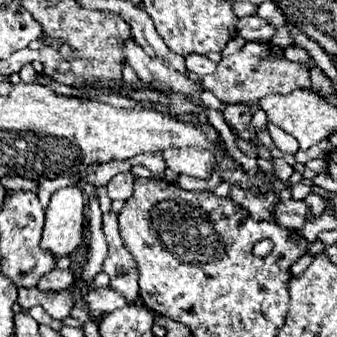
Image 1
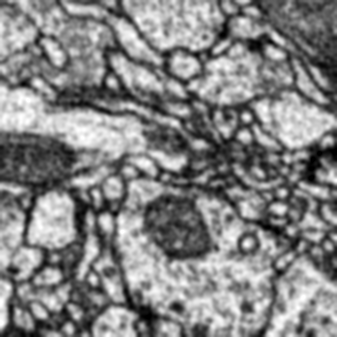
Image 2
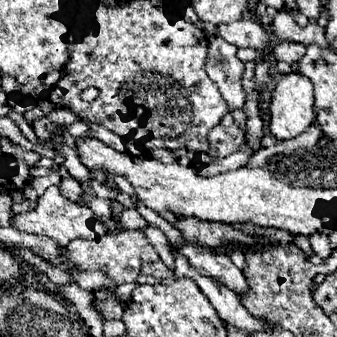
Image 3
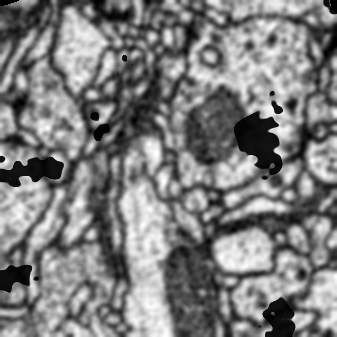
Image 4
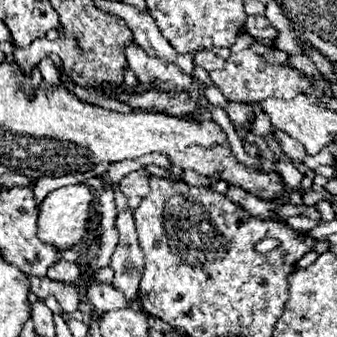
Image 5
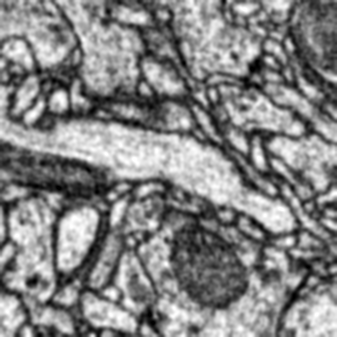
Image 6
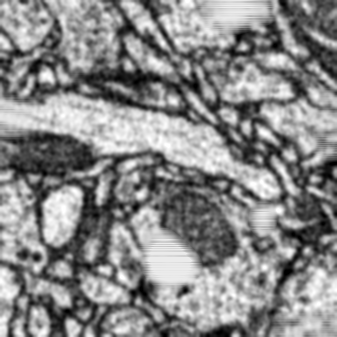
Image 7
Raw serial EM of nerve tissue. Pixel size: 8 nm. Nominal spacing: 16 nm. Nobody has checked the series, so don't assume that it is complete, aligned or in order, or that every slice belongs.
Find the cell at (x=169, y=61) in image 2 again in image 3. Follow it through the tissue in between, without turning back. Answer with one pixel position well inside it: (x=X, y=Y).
(x=157, y=269)

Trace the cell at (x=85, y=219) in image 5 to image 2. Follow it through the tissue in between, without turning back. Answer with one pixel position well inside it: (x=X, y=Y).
(x=54, y=221)

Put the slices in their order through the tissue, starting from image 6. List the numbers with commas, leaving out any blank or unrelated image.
6, 7, 3, 5, 1, 4, 2

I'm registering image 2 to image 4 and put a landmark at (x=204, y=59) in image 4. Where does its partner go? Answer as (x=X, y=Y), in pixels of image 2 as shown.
(x=247, y=237)

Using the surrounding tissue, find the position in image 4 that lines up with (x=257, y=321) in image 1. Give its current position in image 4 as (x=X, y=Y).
(x=281, y=40)

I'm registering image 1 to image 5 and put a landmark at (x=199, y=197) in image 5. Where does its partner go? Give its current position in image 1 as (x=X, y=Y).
(x=198, y=202)

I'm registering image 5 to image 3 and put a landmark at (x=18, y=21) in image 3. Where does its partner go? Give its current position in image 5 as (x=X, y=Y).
(x=334, y=315)

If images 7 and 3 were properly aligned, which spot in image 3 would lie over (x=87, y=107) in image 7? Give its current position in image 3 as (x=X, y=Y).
(x=276, y=216)

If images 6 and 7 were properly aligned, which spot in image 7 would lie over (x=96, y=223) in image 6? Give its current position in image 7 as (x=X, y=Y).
(x=80, y=200)

